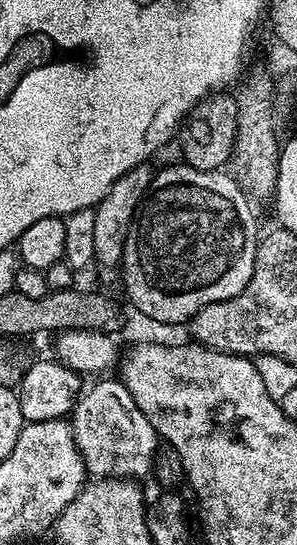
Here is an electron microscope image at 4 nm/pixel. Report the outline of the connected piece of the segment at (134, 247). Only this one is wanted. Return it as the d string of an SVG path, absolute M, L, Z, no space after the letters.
M183 162L172 164L169 168L162 169L161 172L159 169L152 177L152 184L148 187L148 194L144 203L136 211L135 223L138 226L132 227L124 247L122 280L124 276L124 284L128 287L128 296L132 299L133 306L148 320L157 320L160 324L180 324L183 320L184 323L191 321L192 317L199 314L207 304L220 304L224 300L233 300L235 296L242 294L242 290L246 290L246 286L254 274L256 246L258 243L256 216L252 213L251 206L253 207L249 197L245 196L244 191L240 189L240 185L227 171L203 172L202 170L194 170Z

